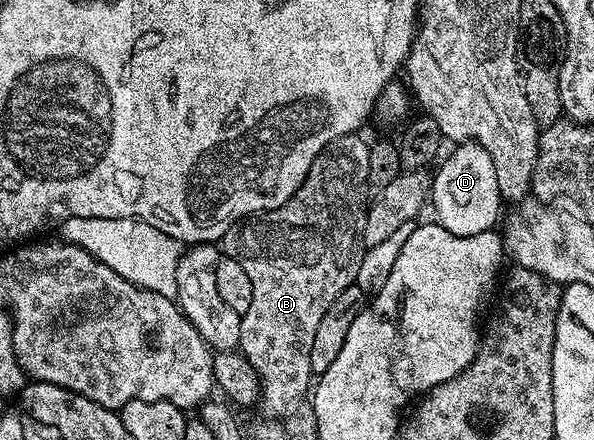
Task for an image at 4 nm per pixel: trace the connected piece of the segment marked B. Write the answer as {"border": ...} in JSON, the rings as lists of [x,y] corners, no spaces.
{"border":[[[352,134],[334,140],[317,154],[305,182],[280,208],[268,212],[257,212],[237,221],[223,235],[221,248],[233,257],[249,274],[253,282],[253,302],[249,310],[241,314],[241,338],[238,351],[253,366],[259,379],[261,405],[268,417],[282,418],[290,408],[308,395],[313,384],[311,371],[311,351],[317,326],[325,318],[325,310],[337,302],[337,294],[355,283],[365,251],[363,235],[365,218],[369,207],[369,150],[371,144],[362,140],[362,135]]]}

